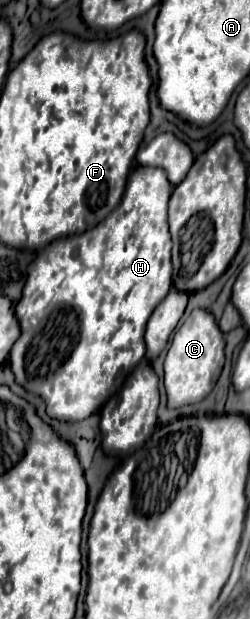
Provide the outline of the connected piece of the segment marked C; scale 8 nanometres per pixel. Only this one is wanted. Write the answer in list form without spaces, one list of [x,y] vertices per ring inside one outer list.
[[[196,308],[174,332],[172,344],[164,358],[164,386],[168,394],[168,406],[178,408],[202,400],[214,388],[222,372],[222,366],[224,366],[224,334],[218,328],[212,312]]]

